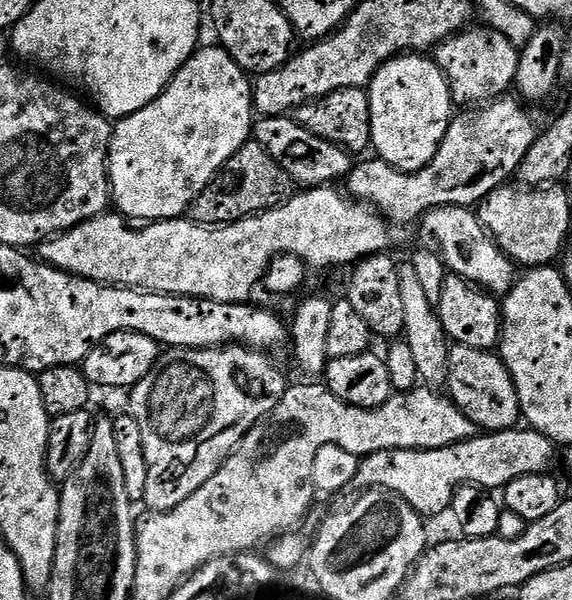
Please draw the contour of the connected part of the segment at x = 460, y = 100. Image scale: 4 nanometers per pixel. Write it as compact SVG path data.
M487 27L452 34L434 50L434 60L448 81L456 107L479 107L498 101L515 86L520 49L506 35Z

